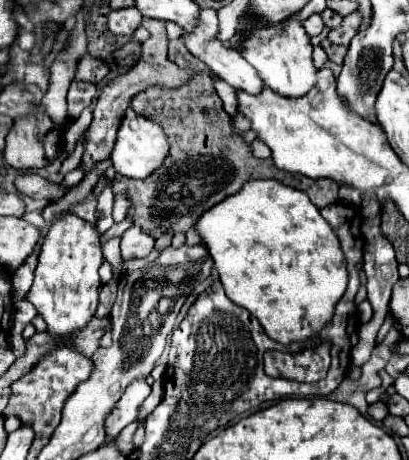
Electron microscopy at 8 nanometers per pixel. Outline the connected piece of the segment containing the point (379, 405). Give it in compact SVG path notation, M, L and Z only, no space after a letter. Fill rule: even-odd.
M374 402L372 406L368 406L368 414L376 420L376 422L382 422L384 418L386 418L386 414L388 414L388 408L386 408L386 404L384 402Z

